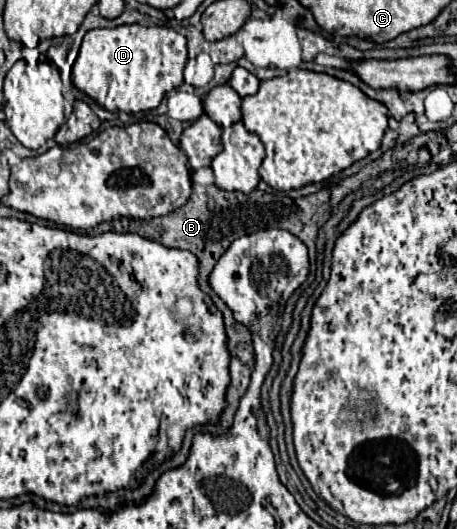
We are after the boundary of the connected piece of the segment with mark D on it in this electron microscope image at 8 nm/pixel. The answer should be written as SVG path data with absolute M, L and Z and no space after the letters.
M123 24L117 28L97 28L83 36L79 56L73 64L71 80L73 84L91 96L101 108L109 112L129 112L137 114L143 110L153 110L159 106L163 96L183 84L183 68L187 62L187 40L179 32L165 26L141 26Z

